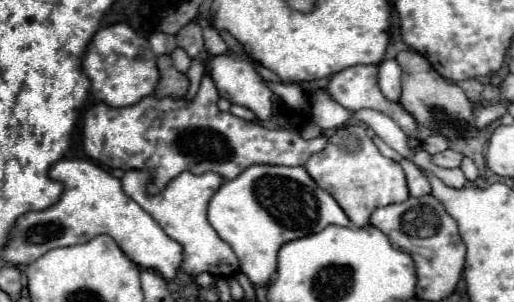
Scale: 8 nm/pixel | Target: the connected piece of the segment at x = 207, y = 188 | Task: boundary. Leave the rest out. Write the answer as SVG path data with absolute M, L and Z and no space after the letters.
M131 169L123 175L123 189L125 193L135 199L159 225L161 229L183 245L183 273L195 277L199 273L211 273L215 277L231 277L239 273L239 261L231 247L217 235L217 231L207 221L207 205L211 195L221 187L223 177L215 175L213 171L207 171L203 175L195 175L191 171L179 173L167 187L155 195L147 193L147 185L151 181L151 173L147 169Z

